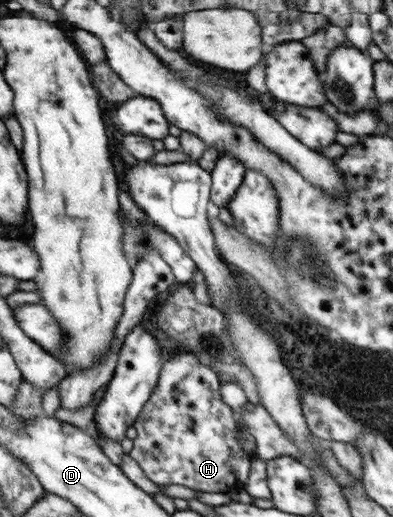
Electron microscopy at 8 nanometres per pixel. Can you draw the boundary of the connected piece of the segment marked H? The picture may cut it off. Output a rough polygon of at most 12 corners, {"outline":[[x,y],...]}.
{"outline":[[163,365],[129,455],[157,486],[241,490],[242,449],[217,373]]}

